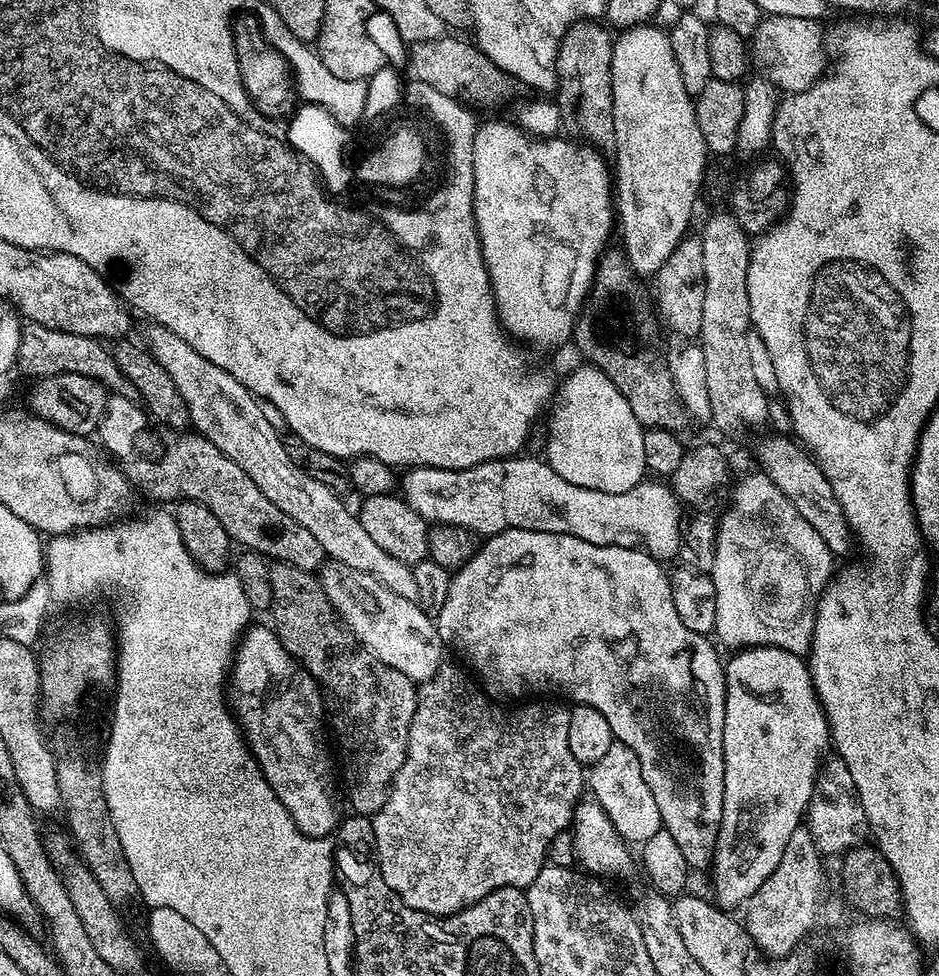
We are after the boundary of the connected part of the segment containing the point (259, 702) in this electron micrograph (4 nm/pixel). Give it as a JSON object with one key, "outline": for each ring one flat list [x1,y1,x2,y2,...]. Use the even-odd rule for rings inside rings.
{"outline":[[267,623,249,627,247,631,241,635,239,644,232,658,232,666,230,669,230,708,238,717,238,723,242,729,242,735,245,744,252,751,252,757,258,762,261,774,266,778,266,782,270,782,270,786,274,790,274,794,278,794,278,798,282,802,282,806,286,806,286,810,290,814,290,818,294,818,294,822,298,826,298,830,307,836,323,836,331,837,338,827,338,815,336,816,336,804,332,801,332,764,334,768,334,760,328,757,328,748,320,741,320,724,322,728,322,713,325,711,326,704,322,699,321,689,316,683,316,679,309,672,305,672,292,655,282,646,280,637]]}

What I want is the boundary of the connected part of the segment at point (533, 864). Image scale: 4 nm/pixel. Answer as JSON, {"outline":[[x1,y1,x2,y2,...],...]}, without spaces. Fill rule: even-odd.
{"outline":[[441,663,440,669,417,687,416,713,414,722,410,722,406,758,392,780,386,802,377,810,376,815,371,817,376,839,375,857,380,865,382,878,386,878,386,886,399,892,406,906,425,912,427,916,451,916,470,904,478,903,482,897,499,888,528,889,530,882,534,882,534,878,538,878,540,871,546,867,552,840,556,834,571,825,576,805,581,803,583,797,580,795,586,792,585,765,580,764,574,754,570,754,570,711,567,707,563,708,560,704,524,702,521,703,524,704,521,708,499,708,496,705,499,703,485,695,477,681,459,663,448,663]]}

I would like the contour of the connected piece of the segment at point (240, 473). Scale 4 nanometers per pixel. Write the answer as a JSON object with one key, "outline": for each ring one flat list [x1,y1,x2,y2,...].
{"outline":[[184,430,164,448,164,453,157,460,136,460,126,468,126,475,137,489,140,488,152,500,193,500,202,502,206,510,214,513,214,518,222,522,222,530,226,530,229,541,236,540,245,549,260,553,272,562,291,564,303,572,315,573,325,563,324,548,290,514,278,510,258,486,254,486,254,478,238,466,214,442,210,442,192,430]]}

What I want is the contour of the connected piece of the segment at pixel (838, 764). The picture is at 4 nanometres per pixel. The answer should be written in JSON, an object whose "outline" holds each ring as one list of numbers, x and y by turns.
{"outline":[[839,758,825,759,819,767,813,794,809,800,806,813,806,827,814,838,814,846,821,857,843,857,851,848,858,848,869,839,866,810,862,810,858,790,854,786,854,778,850,778,850,770,846,770,846,762]]}

